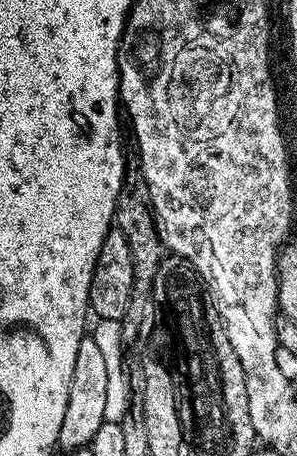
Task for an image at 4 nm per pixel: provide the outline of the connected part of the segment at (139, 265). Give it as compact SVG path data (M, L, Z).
M133 133L122 136L123 141L123 184L121 193L117 193L115 202L114 226L125 233L125 241L129 245L129 253L133 253L133 285L134 294L152 294L159 275L159 263L165 257L163 238L159 236L159 225L155 222L153 201L149 197L149 185L145 181L145 173L141 165L139 142Z

